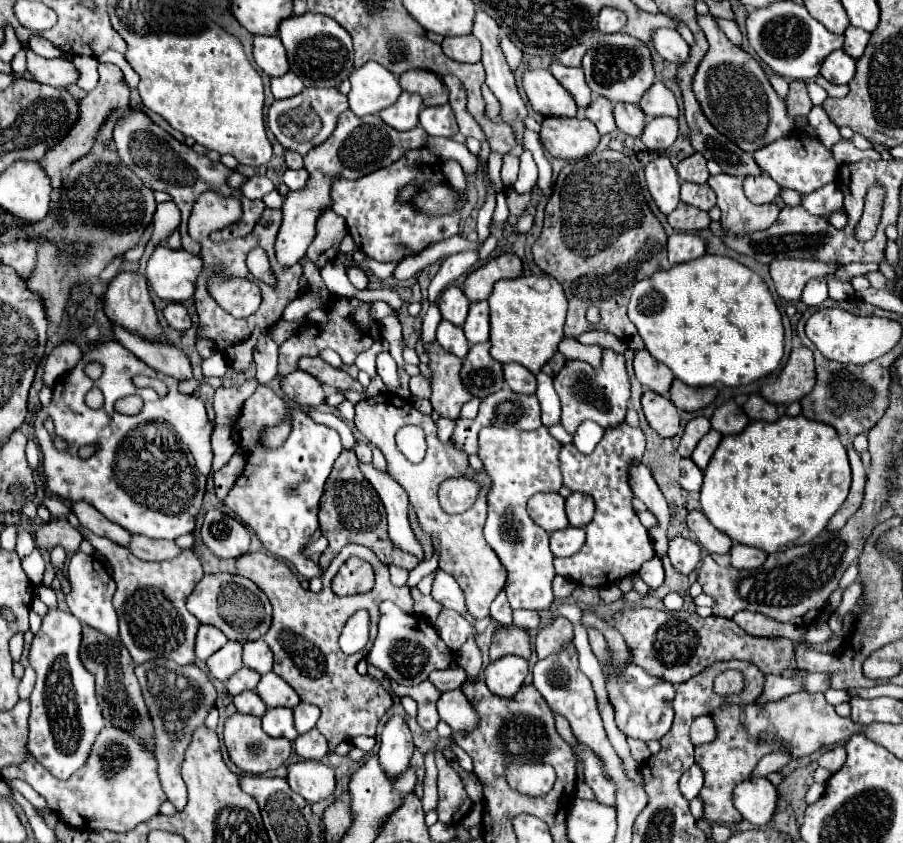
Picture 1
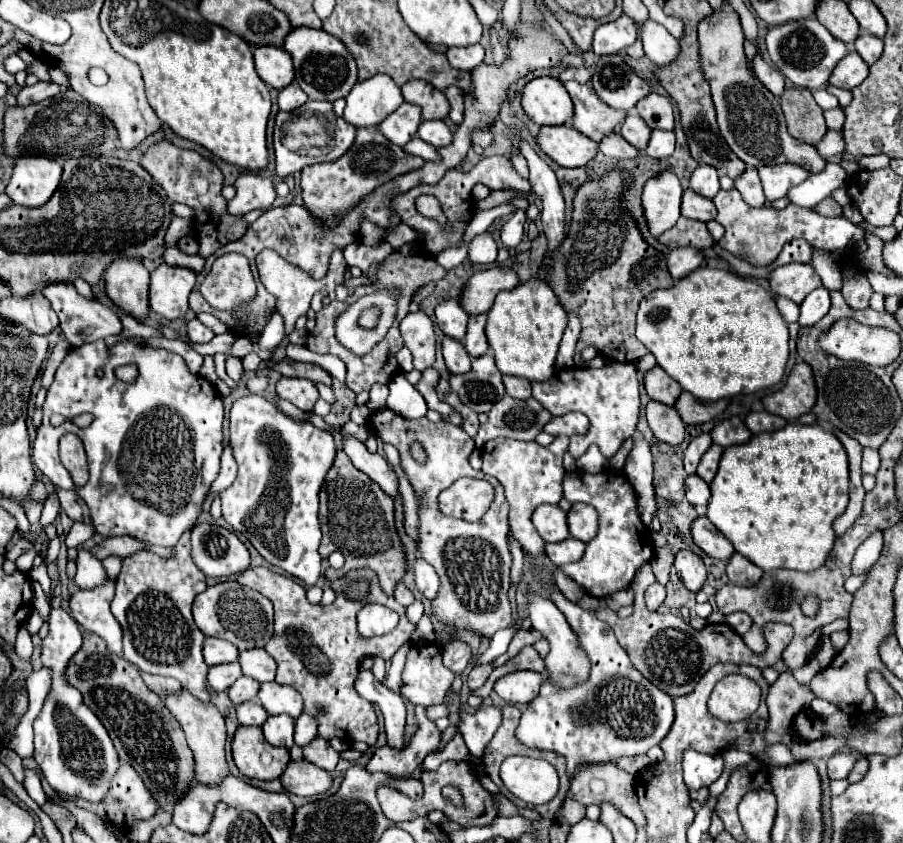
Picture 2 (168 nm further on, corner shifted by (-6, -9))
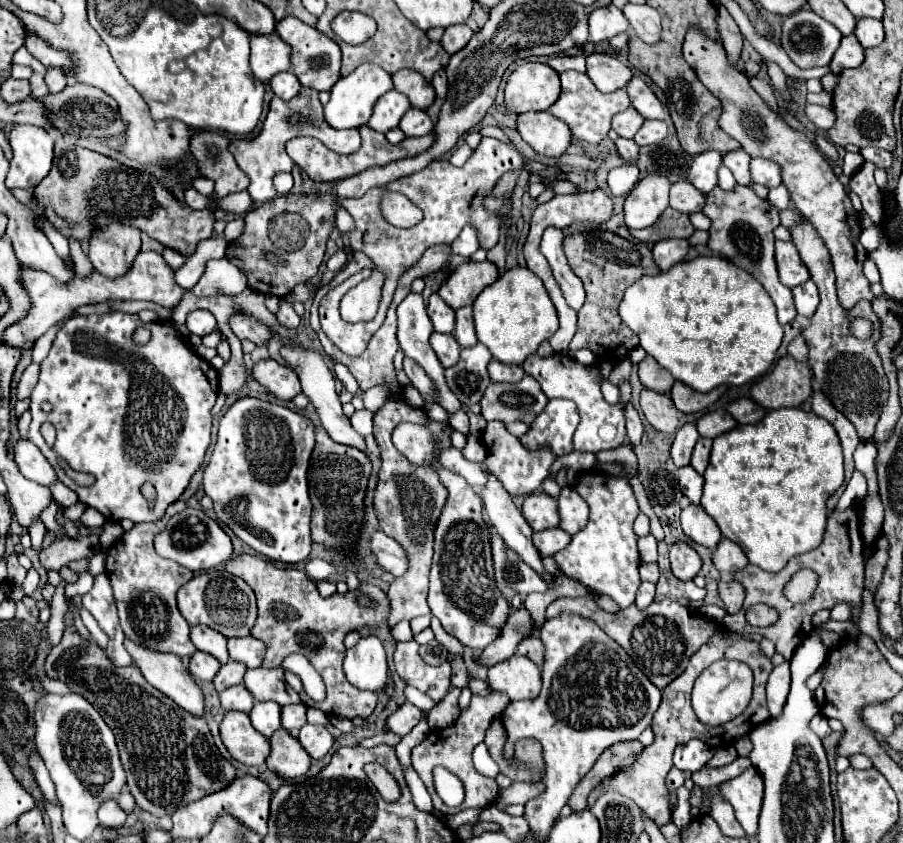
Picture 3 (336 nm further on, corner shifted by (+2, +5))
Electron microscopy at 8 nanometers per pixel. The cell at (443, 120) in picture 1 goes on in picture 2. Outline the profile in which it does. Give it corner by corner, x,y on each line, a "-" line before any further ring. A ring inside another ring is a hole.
422,121
416,135
434,147
446,147
452,143
452,131
444,121

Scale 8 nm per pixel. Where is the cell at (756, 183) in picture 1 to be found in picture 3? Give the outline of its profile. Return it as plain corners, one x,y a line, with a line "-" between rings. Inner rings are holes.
736,149
736,151
730,151
724,155
724,165
732,171
738,185
750,185
752,183
748,163
750,163
750,155
744,153
742,149

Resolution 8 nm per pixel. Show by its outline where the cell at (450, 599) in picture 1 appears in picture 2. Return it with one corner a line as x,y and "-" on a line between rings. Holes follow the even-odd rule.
418,559
414,573
416,573
416,585
424,593
424,597
436,599
438,591
440,591
440,579
438,579
434,567
430,567
430,563
426,563
424,559

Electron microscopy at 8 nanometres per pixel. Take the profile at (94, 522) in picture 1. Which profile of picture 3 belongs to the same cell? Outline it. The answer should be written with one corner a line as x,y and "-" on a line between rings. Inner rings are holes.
24,439
16,441
12,445
12,455
20,473
26,479
36,481
40,485
50,485
56,479
54,469
50,467
46,457
40,453
40,449
32,441
24,441

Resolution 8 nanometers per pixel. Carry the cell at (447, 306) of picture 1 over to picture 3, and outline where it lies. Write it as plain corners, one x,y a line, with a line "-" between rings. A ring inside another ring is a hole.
434,293
428,301
428,317
434,325
434,331
438,333
452,333
454,331
454,311
440,299
438,293

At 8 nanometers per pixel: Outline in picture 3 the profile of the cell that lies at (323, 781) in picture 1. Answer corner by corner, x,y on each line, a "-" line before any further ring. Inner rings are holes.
278,729
274,737
270,737
270,755
266,765
270,771
284,779
294,779
304,775
310,769
310,755
298,745
298,739
292,737
286,729

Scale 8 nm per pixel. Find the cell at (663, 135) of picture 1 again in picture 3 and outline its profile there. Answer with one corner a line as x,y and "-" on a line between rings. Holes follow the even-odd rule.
644,121
638,129
634,141
638,145
654,145
666,137
666,123
664,121

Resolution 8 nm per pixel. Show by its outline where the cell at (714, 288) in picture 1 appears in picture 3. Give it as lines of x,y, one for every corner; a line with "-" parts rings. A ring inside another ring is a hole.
696,257
692,261
682,261
682,263
674,265
666,273
660,273
654,277
642,277
632,287
628,287
628,291
624,293
624,299
620,303
620,317
638,335
640,347
648,355
652,355
660,367
668,369
676,381
682,381
682,383
690,385
692,389
698,389
700,393
708,393
710,389
714,389
718,385
744,385
744,383
750,383
750,381
762,377
772,367
776,351
782,343
782,325
776,319
776,309
774,309
774,303
772,303
770,295
766,293
766,289
754,277
750,277
744,269
734,267
730,261
726,261
722,257

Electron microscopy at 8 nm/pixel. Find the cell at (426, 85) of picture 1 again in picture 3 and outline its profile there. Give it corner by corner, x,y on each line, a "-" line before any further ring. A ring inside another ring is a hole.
400,69
398,73
392,75
396,91
404,93
410,99
410,105
414,109
426,111
434,103
434,87
430,85
428,79
424,79
418,71
414,69

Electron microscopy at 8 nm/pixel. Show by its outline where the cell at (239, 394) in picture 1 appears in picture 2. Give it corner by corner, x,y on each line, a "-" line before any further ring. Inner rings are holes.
336,247
336,249
334,249
334,253
332,253
332,257
330,257
328,273
326,273
326,277
322,277
322,279
318,279
318,281
314,281
314,279
302,279
305,275
301,275
299,268
284,261
282,257
278,257
274,251
262,251
262,253
256,257
256,267
258,267
258,273
260,273
260,281
262,281
262,285
266,287
266,291
276,297
276,313
282,315
282,319
284,319
284,331
286,331
286,335
284,335
284,339
280,341
278,349
276,349
276,351
272,353
272,357
270,357
270,363
272,363
272,365
286,359
286,345
290,343
290,341
288,341
288,335
294,331
296,319
298,319
300,315
304,315
304,313
310,309
312,297
314,297
316,293
330,295
330,293
336,289
336,285
344,281
346,261
344,261
342,251
344,251
342,247

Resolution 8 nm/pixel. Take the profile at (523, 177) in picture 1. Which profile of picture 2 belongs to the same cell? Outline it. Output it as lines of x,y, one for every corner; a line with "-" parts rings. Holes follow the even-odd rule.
516,209
512,219
502,227
502,241
506,247
516,247
524,233
524,221
526,221
526,209

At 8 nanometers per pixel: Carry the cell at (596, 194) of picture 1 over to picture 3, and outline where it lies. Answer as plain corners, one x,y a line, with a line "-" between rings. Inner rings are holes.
608,231
574,233
564,239
564,253
572,271
582,279
586,289
586,303
578,311
578,331
570,341
570,351
582,347
590,349
598,359
618,363
628,357
628,351
638,347
638,337
622,323
618,305
624,291
644,275
658,275
660,269
652,259
652,251
632,251
634,245

